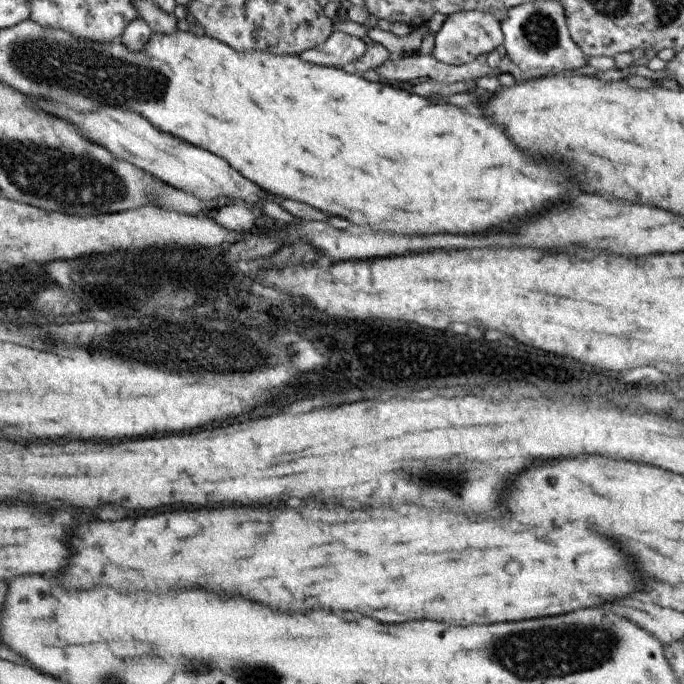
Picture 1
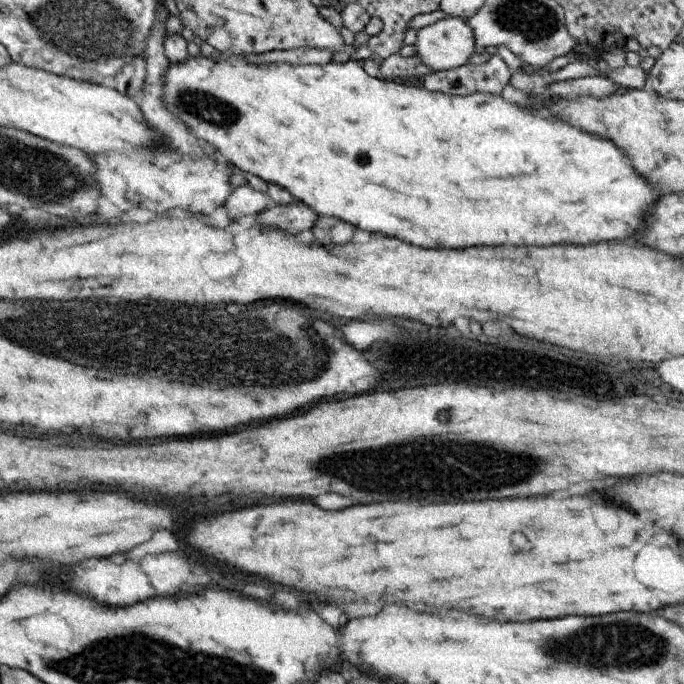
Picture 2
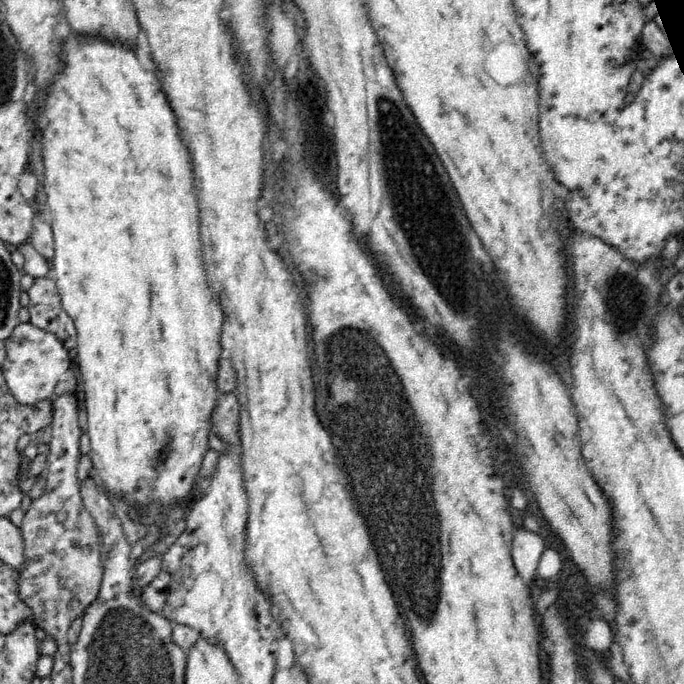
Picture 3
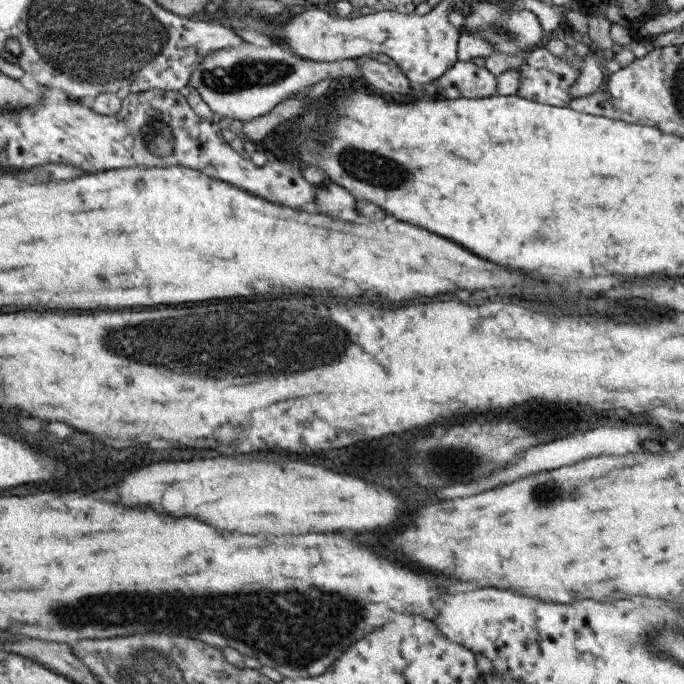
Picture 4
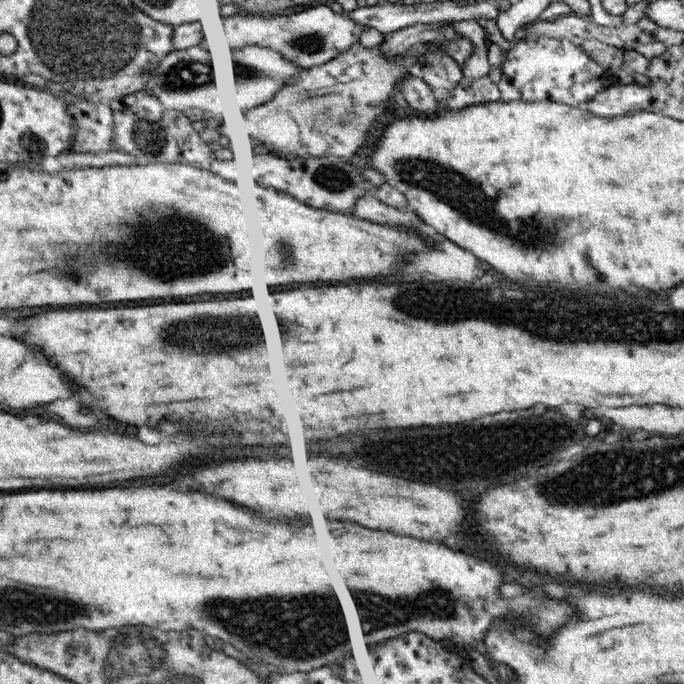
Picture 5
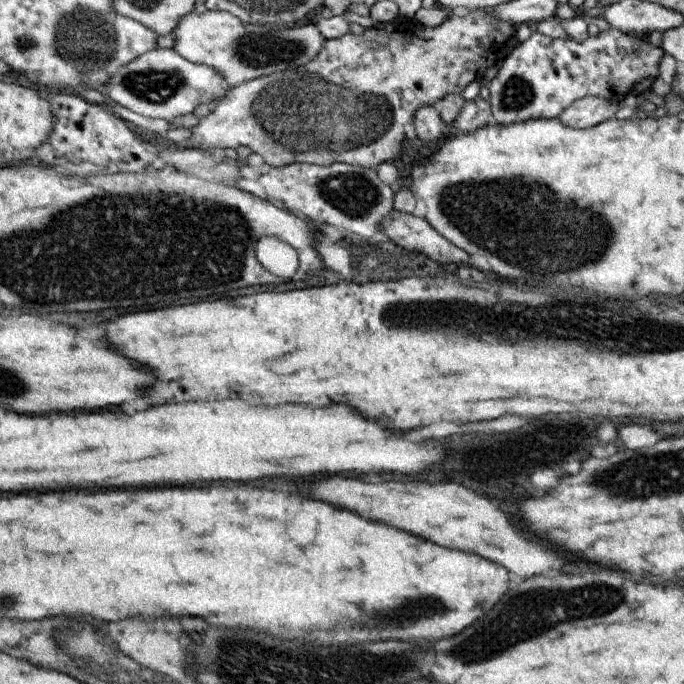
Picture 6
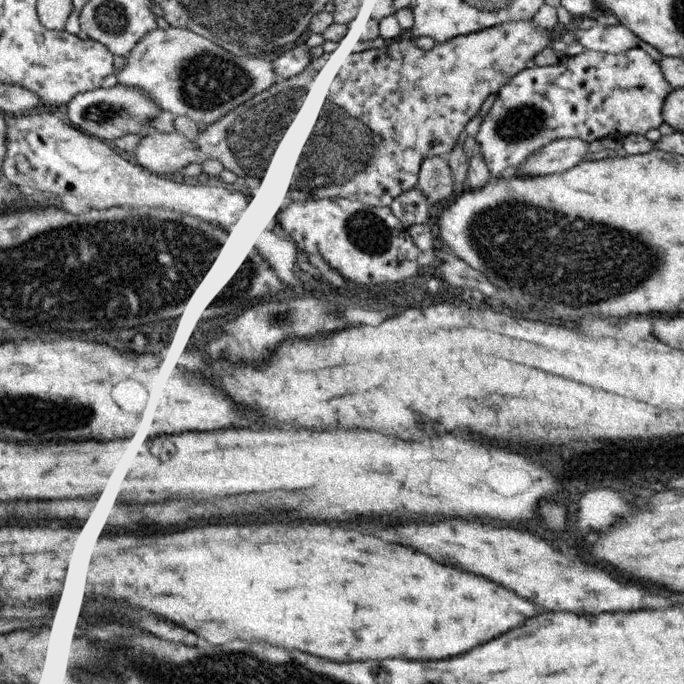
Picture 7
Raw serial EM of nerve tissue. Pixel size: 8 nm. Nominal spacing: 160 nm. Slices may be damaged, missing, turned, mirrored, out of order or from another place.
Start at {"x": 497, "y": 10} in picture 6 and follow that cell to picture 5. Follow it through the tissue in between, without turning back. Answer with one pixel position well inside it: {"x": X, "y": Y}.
{"x": 384, "y": 18}

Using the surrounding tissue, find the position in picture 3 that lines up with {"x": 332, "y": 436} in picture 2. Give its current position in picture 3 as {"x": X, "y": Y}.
{"x": 434, "y": 320}

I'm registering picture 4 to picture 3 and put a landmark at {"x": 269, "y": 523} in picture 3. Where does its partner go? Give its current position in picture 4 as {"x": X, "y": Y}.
{"x": 195, "y": 213}

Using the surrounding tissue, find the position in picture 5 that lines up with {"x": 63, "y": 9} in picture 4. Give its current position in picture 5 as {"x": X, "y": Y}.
{"x": 56, "y": 7}

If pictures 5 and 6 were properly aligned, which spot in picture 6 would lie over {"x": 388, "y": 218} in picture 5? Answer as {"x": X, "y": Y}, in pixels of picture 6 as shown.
{"x": 381, "y": 223}

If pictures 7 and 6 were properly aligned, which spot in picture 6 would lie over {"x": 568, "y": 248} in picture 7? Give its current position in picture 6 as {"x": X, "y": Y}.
{"x": 568, "y": 218}

